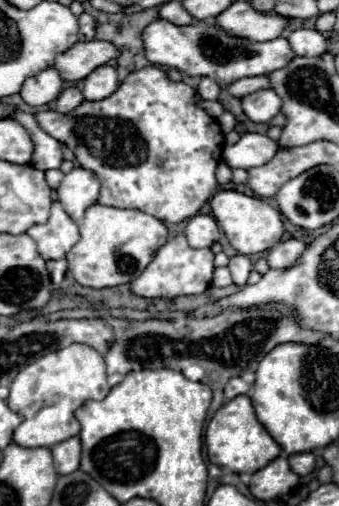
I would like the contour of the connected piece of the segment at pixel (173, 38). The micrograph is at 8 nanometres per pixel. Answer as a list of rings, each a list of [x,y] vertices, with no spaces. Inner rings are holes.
[[[158,18],[144,28],[144,54],[156,66],[176,68],[188,76],[208,76],[220,88],[228,88],[232,82],[246,76],[270,74],[278,68],[284,68],[296,56],[284,36],[278,36],[270,42],[250,42],[228,36],[226,32],[216,28],[214,22],[216,20],[210,18],[202,22],[196,20],[188,26],[176,26],[168,20]]]

